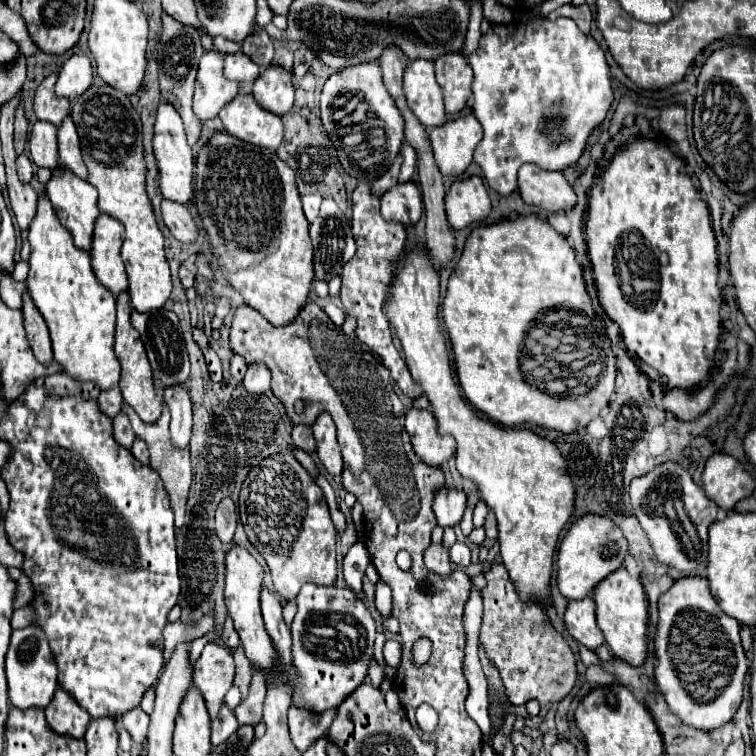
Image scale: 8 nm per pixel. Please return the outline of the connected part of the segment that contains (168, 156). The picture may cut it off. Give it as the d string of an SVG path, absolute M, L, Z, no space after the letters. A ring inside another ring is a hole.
M161 102L157 110L157 122L155 122L155 136L153 136L153 150L159 164L159 180L161 180L161 192L163 198L187 204L193 196L193 150L187 144L187 136L183 130L183 122L173 106Z

